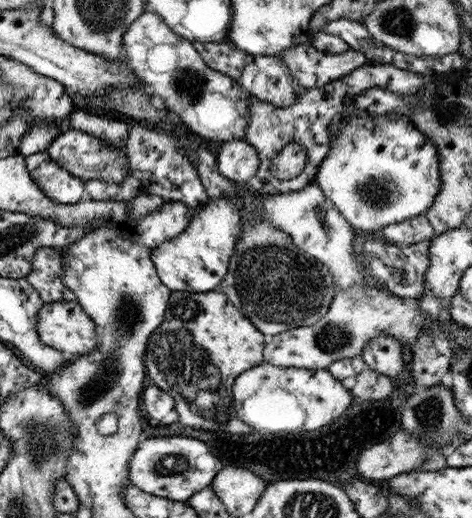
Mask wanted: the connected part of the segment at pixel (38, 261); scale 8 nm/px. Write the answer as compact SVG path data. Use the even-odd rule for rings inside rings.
M41 246L34 251L30 273L24 281L32 287L43 304L47 302L74 302L75 296L60 280L61 255L66 248Z

